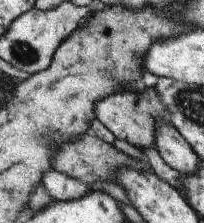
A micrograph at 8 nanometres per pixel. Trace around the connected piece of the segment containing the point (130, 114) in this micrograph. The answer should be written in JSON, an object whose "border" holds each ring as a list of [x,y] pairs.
{"border":[[[142,87],[139,92],[128,92],[126,90],[111,94],[108,98],[96,102],[94,114],[96,114],[96,119],[107,126],[116,138],[136,146],[141,151],[146,150],[146,148],[156,148],[154,146],[154,136],[157,136],[158,132],[156,120],[164,120],[166,124],[171,124],[170,112],[164,106],[164,102],[160,100],[155,87]]]}

